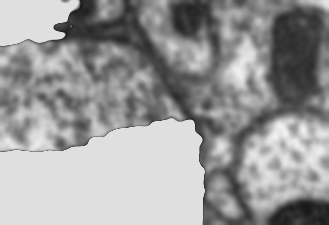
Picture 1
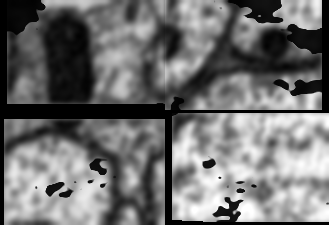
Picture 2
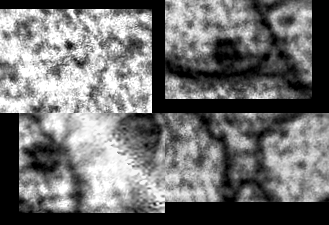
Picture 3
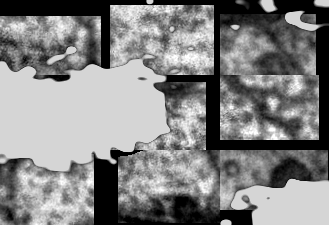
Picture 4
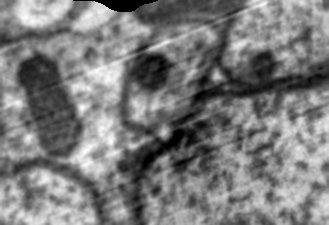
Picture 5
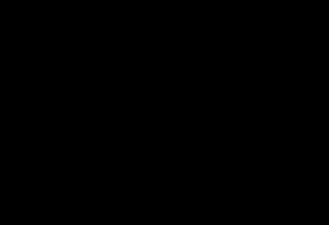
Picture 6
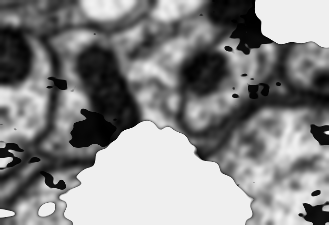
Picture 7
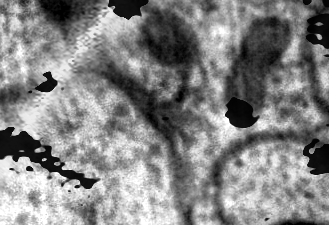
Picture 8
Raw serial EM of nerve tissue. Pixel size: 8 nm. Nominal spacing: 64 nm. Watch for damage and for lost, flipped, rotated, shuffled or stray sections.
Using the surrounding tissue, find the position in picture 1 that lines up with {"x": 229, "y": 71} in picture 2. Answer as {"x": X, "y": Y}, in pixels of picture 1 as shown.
{"x": 119, "y": 43}

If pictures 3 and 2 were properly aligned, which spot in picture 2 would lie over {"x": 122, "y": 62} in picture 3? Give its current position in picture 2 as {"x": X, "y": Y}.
{"x": 242, "y": 148}

